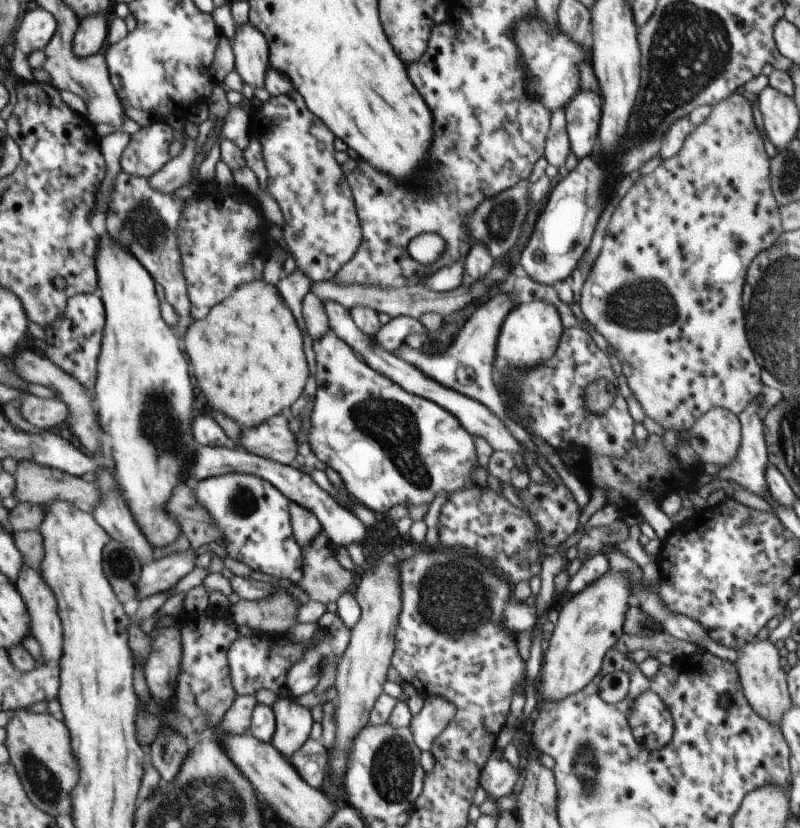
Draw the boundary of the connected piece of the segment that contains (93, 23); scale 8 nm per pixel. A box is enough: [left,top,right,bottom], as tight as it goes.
[74,13,111,57]

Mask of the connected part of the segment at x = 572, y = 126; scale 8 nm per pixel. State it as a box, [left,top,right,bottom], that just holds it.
[564,90,602,159]

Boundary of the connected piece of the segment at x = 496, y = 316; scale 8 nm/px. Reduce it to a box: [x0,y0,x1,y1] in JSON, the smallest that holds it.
[393,293,538,453]

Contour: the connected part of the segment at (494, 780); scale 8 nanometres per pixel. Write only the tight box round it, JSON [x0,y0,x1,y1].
[478,750,517,800]

